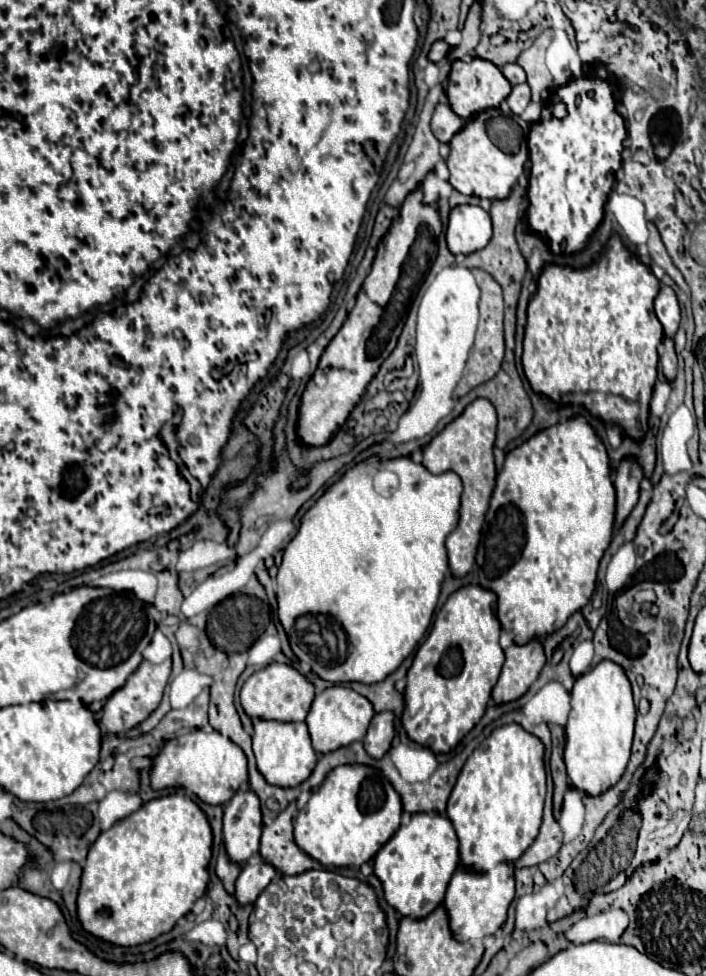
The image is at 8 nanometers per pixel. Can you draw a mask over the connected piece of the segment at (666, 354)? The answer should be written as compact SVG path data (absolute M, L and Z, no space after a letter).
M671 337L663 339L661 365L663 365L663 375L667 379L673 379L675 377L675 369L677 369L677 357L675 357L675 349L673 349L673 339Z

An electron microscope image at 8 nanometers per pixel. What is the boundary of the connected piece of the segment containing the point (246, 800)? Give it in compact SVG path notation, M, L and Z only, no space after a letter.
M239 791L225 807L223 843L227 857L245 865L253 853L259 851L261 837L261 809L253 791Z

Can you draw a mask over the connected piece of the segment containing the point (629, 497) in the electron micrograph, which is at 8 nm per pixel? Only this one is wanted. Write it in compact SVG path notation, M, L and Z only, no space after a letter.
M631 459L621 461L621 465L617 467L615 477L613 477L613 485L615 485L615 493L617 493L615 527L623 525L625 517L629 517L633 505L637 503L641 481L643 481L641 467L635 461L631 461Z

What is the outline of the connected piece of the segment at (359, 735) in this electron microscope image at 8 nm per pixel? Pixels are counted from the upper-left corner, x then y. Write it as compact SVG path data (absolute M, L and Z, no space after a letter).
M333 685L329 689L325 689L323 693L319 693L313 699L313 705L309 709L309 715L305 719L307 727L309 727L309 735L311 735L311 743L317 755L325 755L331 751L337 751L353 741L361 741L367 733L369 721L375 715L373 705L369 699L365 699L363 695L355 693L349 687L343 685Z

